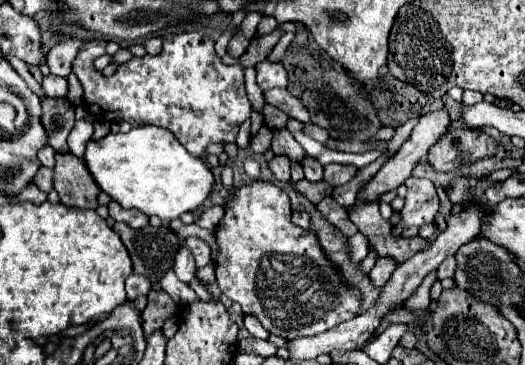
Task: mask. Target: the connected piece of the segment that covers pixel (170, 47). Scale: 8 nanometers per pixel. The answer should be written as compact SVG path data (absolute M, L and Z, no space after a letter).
M182 31L162 37L164 49L160 55L134 57L132 61L118 67L110 77L104 77L96 67L94 59L106 54L106 41L90 40L78 49L78 55L72 63L72 73L80 79L84 89L84 103L96 119L104 121L126 121L132 127L138 125L156 125L164 127L178 137L186 151L194 157L200 157L210 143L234 143L240 125L250 117L252 107L244 91L244 67L242 65L224 65L214 51L214 39L200 31Z

